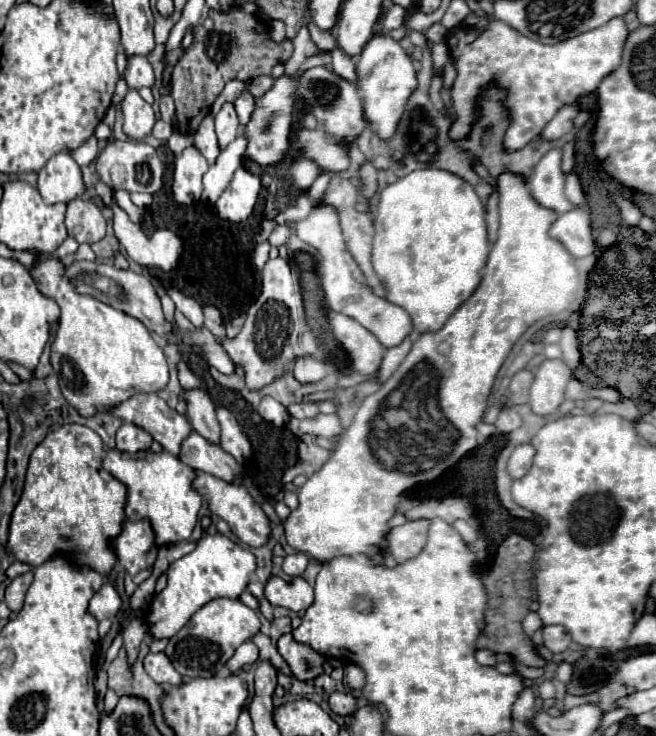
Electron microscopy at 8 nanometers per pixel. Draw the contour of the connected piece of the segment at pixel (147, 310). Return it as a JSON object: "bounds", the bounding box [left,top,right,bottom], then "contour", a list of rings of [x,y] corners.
{"bounds":[63,261,171,339],"contour":[[[73,261],[71,265],[65,265],[63,277],[67,281],[71,281],[71,285],[75,287],[75,291],[83,293],[83,295],[91,295],[135,319],[139,319],[149,331],[157,333],[159,337],[169,339],[171,337],[171,325],[163,319],[163,311],[161,311],[161,303],[159,297],[153,289],[153,285],[149,283],[147,277],[133,273],[131,269],[117,269],[109,263],[99,263],[99,261]]]}

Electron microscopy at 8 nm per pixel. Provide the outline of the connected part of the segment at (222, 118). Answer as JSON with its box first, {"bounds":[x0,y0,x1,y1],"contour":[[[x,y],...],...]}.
{"bounds":[215,103,239,149],"contour":[[[223,103],[221,111],[215,115],[215,129],[221,149],[225,149],[239,133],[239,117],[235,113],[233,103]]]}

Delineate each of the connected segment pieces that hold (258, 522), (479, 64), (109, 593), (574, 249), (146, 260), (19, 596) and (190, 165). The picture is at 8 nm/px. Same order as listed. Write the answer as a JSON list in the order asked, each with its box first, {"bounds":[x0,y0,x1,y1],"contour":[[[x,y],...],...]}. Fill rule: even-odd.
[{"bounds":[191,471,271,547],"contour":[[[195,471],[195,479],[191,483],[195,487],[195,491],[199,491],[199,495],[203,497],[203,501],[207,503],[209,511],[217,517],[221,517],[223,521],[227,521],[229,529],[243,541],[247,543],[249,547],[261,547],[271,529],[269,529],[269,519],[267,515],[263,513],[263,509],[251,499],[251,495],[247,493],[247,489],[243,485],[229,485],[213,475],[207,475],[205,471]]]},{"bounds":[447,17,629,151],"contour":[[[621,17],[611,19],[595,31],[559,41],[555,45],[543,45],[525,35],[519,35],[513,27],[503,21],[493,21],[483,31],[473,29],[451,29],[447,35],[447,45],[455,57],[457,79],[451,89],[451,97],[457,111],[457,121],[451,125],[451,137],[461,139],[469,133],[469,123],[475,115],[473,99],[487,81],[497,79],[501,87],[509,89],[507,107],[513,113],[511,127],[505,135],[507,151],[525,147],[531,139],[543,131],[543,127],[553,119],[559,107],[577,101],[581,95],[587,95],[599,87],[603,77],[615,71],[621,63],[623,43],[629,31]]]},{"bounds":[89,583,121,621],"contour":[[[105,583],[97,593],[95,597],[91,599],[89,603],[89,613],[95,615],[99,621],[101,619],[107,619],[107,617],[115,617],[117,611],[121,609],[121,597],[119,593],[115,591],[115,587],[111,583]]]},{"bounds":[551,209,595,257],"contour":[[[573,209],[557,217],[551,225],[551,237],[559,239],[573,257],[587,257],[595,251],[595,239],[591,233],[591,219],[587,209]]]},{"bounds":[109,195,181,267],"contour":[[[115,195],[109,205],[113,209],[113,229],[119,243],[125,247],[127,255],[145,267],[175,267],[181,243],[175,233],[158,229],[154,238],[149,238],[139,225],[135,225],[129,215],[117,205]]]},{"bounds":[5,571,33,613],"contour":[[[33,571],[15,577],[15,579],[11,581],[11,585],[5,589],[5,603],[7,603],[7,607],[9,607],[13,613],[19,613],[19,611],[21,611],[23,599],[25,599],[25,593],[27,593],[31,581],[33,581]]]},{"bounds":[173,145,207,205],"contour":[[[195,145],[183,149],[183,153],[175,161],[175,175],[173,175],[173,197],[177,203],[187,205],[199,201],[203,193],[201,177],[207,171],[207,161],[199,153]]]}]

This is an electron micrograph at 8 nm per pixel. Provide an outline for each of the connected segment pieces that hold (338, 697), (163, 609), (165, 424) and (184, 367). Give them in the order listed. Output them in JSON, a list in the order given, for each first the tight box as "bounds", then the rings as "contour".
[{"bounds":[329,691,357,715],"contour":[[[333,691],[329,695],[329,707],[331,707],[331,711],[335,711],[339,715],[351,715],[357,709],[355,697],[351,693],[341,693],[341,691]]]},{"bounds":[145,533,255,639],"contour":[[[221,533],[201,537],[191,553],[183,555],[181,559],[169,565],[167,587],[151,599],[145,611],[145,621],[151,637],[153,639],[173,637],[211,599],[217,597],[237,599],[245,591],[249,583],[249,573],[253,571],[255,555],[249,549],[243,549],[241,545],[233,543],[229,537]]]},{"bounds":[111,393,193,457],"contour":[[[139,393],[115,407],[111,415],[143,427],[155,441],[163,445],[167,453],[175,457],[181,457],[179,447],[193,431],[189,415],[169,409],[169,405],[155,393]]]},{"bounds":[177,359,203,387],"contour":[[[183,359],[177,363],[177,375],[179,375],[181,387],[203,387],[201,379],[189,369],[189,365]]]}]

